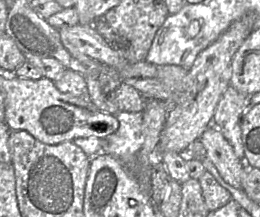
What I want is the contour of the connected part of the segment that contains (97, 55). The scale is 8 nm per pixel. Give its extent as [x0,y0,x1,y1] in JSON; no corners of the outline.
[58,24,128,70]

